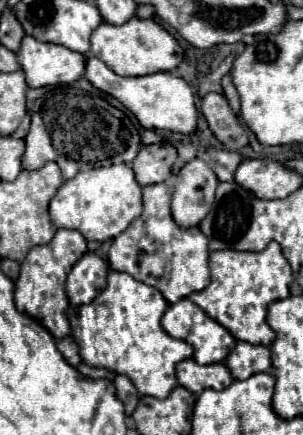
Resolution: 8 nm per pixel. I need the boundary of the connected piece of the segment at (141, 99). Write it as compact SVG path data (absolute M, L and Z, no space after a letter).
M95 56L87 58L87 72L85 78L99 88L101 92L111 94L117 98L125 108L129 108L139 124L147 130L171 130L177 134L197 134L197 108L193 104L193 92L191 86L179 78L173 76L171 72L155 72L147 76L135 76L135 78L125 78L115 74L105 62L101 62Z

